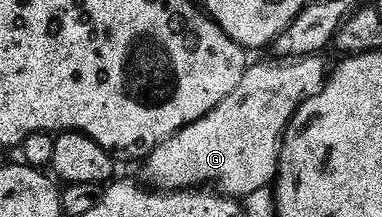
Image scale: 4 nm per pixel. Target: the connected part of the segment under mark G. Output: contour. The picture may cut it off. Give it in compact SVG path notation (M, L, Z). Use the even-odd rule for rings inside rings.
M320 55L302 56L294 59L292 62L277 62L281 64L253 64L250 63L246 67L243 74L243 82L239 82L239 86L235 86L235 90L231 90L231 94L227 94L227 98L223 98L223 102L219 102L219 106L215 106L215 110L211 110L203 118L199 118L193 124L180 128L175 135L167 138L167 142L163 142L150 156L145 157L143 167L145 167L144 183L153 190L168 190L170 192L183 192L186 190L197 190L202 186L212 186L220 195L230 198L244 198L249 194L253 194L255 190L263 190L270 187L277 178L277 159L281 156L281 142L285 134L286 128L293 115L297 113L301 104L309 99L309 97L319 94L324 88L327 79L327 67L321 61Z

